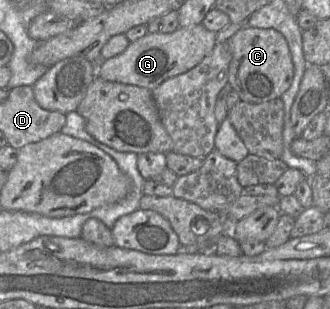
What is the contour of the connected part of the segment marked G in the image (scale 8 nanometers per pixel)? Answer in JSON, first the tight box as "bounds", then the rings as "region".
{"bounds":[96,24,217,90],"region":[[[202,24],[179,27],[172,33],[147,33],[119,55],[106,59],[97,69],[96,76],[111,82],[136,85],[153,90],[162,82],[185,73],[199,64],[217,43],[217,33]]]}

